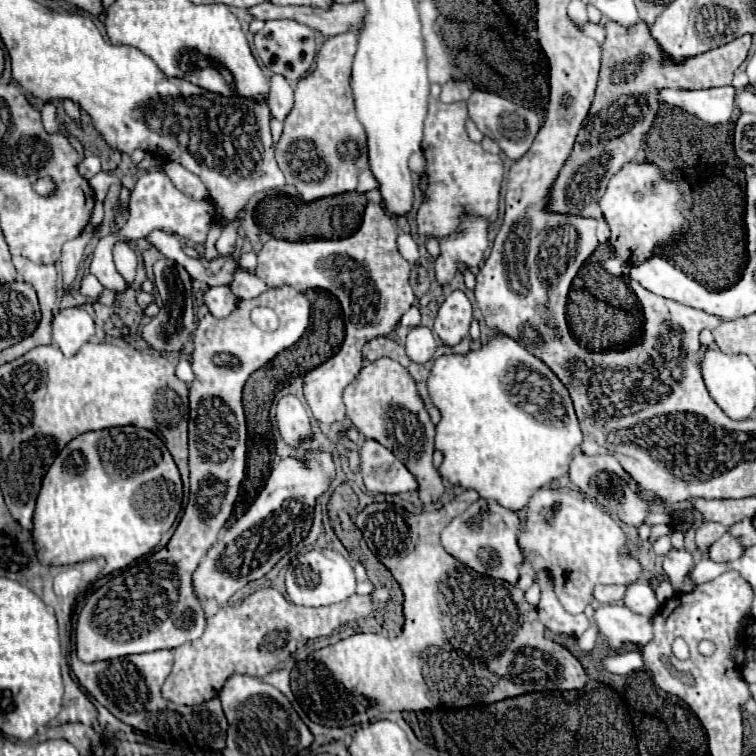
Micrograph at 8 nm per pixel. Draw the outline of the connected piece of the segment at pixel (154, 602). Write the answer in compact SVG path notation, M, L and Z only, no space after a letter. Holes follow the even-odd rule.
M279 287L279 289L267 289L255 299L239 301L237 309L231 311L231 315L217 319L211 313L207 313L195 331L193 337L193 355L191 365L195 373L195 381L191 385L189 395L189 471L191 471L191 497L183 511L183 517L169 539L169 543L151 553L149 561L147 555L125 567L123 571L117 571L103 587L99 587L85 603L83 611L77 619L75 629L75 645L77 645L77 657L85 663L95 663L103 659L115 659L125 657L133 653L147 653L157 649L175 649L187 641L199 639L205 629L205 613L203 605L197 599L193 591L193 571L197 569L199 561L207 553L207 549L215 543L219 531L227 523L227 519L233 513L233 505L239 497L241 481L245 479L245 461L247 461L247 423L243 403L241 403L241 391L243 391L247 377L263 367L267 361L271 361L279 351L291 347L307 329L311 315L309 299L293 289L293 287ZM255 307L271 307L279 315L279 329L273 333L265 333L251 321L251 311Z

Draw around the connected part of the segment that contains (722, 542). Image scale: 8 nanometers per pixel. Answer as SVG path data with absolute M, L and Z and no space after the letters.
M725 533L721 539L717 539L717 543L713 543L713 547L709 547L707 557L717 563L727 563L727 561L741 559L743 553L745 553L745 547L741 539L733 537L731 533Z

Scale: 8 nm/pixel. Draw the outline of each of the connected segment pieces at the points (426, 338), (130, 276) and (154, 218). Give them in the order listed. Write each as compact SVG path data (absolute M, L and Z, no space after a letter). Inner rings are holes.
M413 327L407 333L405 349L407 349L407 357L411 361L415 361L415 363L427 363L433 357L435 349L437 349L433 331L429 327Z
M119 241L114 246L113 259L117 271L125 277L125 281L127 281L127 283L133 283L133 281L135 281L137 263L139 263L135 249L133 249L129 243Z
M147 171L145 175L141 175L135 189L131 191L129 221L117 235L119 235L119 239L141 239L141 237L149 235L151 231L161 229L161 231L185 237L199 245L205 241L207 231L209 231L211 223L215 221L215 217L217 217L217 213L215 213L215 207L211 201L195 201L193 197L187 197L181 191L177 191L173 187L171 179L163 171ZM131 227L133 227L133 231L137 231L135 235L139 235L139 237L123 237L123 235L131 233Z

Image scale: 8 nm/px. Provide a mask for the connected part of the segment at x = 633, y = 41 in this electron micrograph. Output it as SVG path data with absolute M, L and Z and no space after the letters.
M607 21L605 31L607 31L607 37L601 45L601 73L599 73L599 85L597 85L595 101L593 101L591 111L587 115L587 123L579 131L573 153L567 159L567 163L563 165L563 169L561 169L553 189L551 189L551 199L549 199L551 211L573 213L573 215L581 215L581 217L595 217L595 219L601 217L599 199L603 197L603 191L605 191L609 179L625 163L631 163L635 159L635 155L643 143L643 137L647 135L649 127L655 121L655 115L657 115L659 105L661 105L661 97L657 97L657 91L661 91L665 87L673 87L673 85L681 85L685 89L697 89L699 81L707 81L707 87L729 85L733 79L733 71L745 61L749 47L751 47L751 37L743 35L743 37L737 37L735 41L731 41L727 45L721 45L717 49L695 55L693 59L683 59L681 63L673 63L673 59L669 59L669 55L665 55L661 51L661 47L657 47L657 41L653 39L647 23L643 23L643 21L635 23L633 27L621 27L619 23Z

